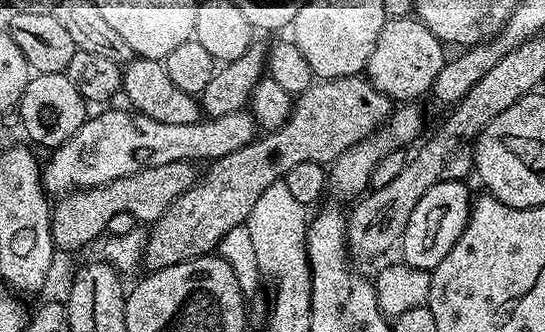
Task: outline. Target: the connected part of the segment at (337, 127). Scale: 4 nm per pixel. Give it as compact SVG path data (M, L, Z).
M363 74L314 81L310 89L295 96L292 117L283 127L261 134L251 143L242 146L234 153L224 155L221 159L213 159L207 164L208 172L205 175L203 172L202 178L182 197L175 199L164 216L151 224L144 240L143 266L145 268L148 266L147 270L153 272L166 269L170 265L178 265L182 261L213 254L219 248L222 237L230 233L230 229L247 224L250 209L254 209L258 197L262 197L262 193L266 193L270 185L281 182L286 173L290 173L290 169L294 169L297 165L302 165L302 161L331 165L348 149L375 135L392 115L393 110L393 100L378 90Z

